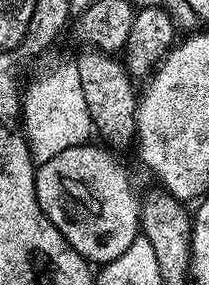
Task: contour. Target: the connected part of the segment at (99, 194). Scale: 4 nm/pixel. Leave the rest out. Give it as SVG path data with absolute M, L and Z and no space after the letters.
M91 145L69 147L48 163L39 164L35 171L35 191L45 216L59 229L61 236L65 236L71 249L86 258L88 263L102 264L121 256L121 252L125 252L125 248L129 248L129 244L136 238L140 229L141 206L135 203L131 195L129 179L119 174L119 170L115 170L115 162L107 158L107 149L102 145Z

